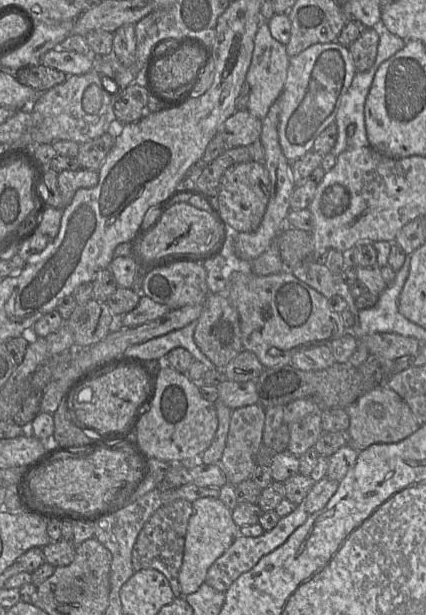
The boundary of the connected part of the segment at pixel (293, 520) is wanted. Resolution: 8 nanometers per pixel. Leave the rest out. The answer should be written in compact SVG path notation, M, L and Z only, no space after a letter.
M297 505L290 514L280 518L274 528L264 531L260 536L247 537L239 534L230 547L210 566L205 583L217 591L226 592L241 574L252 569L263 556L282 545L306 521L308 515L302 506Z

